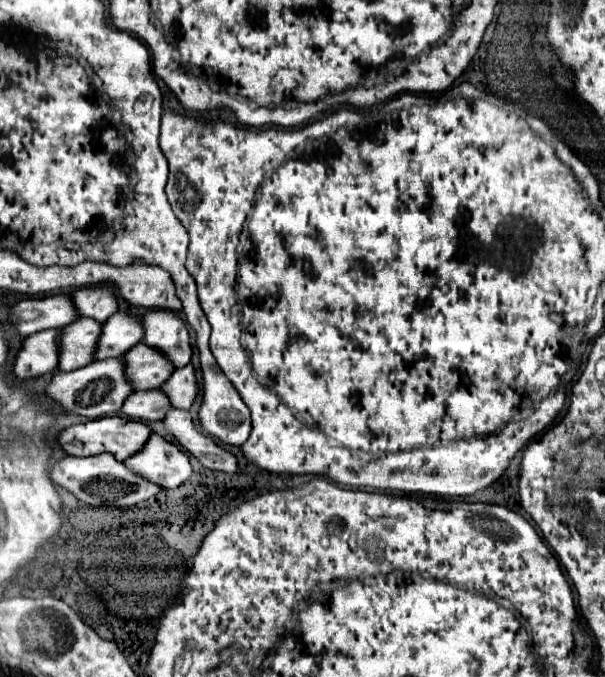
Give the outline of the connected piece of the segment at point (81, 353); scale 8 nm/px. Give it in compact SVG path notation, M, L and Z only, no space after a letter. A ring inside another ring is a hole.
M78 318L68 326L60 328L58 370L70 372L92 362L92 350L96 348L98 334L100 334L100 324L88 318Z

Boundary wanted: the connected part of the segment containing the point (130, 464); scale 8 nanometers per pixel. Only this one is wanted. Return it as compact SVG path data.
M152 434L142 450L126 458L124 466L164 490L178 488L192 474L188 456L158 434Z

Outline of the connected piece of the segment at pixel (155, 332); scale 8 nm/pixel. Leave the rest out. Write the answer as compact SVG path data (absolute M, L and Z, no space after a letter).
M148 312L140 318L144 328L142 342L158 352L162 352L176 368L182 368L192 358L190 336L186 324L176 314Z

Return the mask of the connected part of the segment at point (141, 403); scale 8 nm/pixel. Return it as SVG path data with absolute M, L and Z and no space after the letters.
M144 390L144 392L132 392L124 404L122 404L122 414L134 420L142 422L152 422L152 420L162 420L172 406L168 406L168 398L160 394L160 390Z

